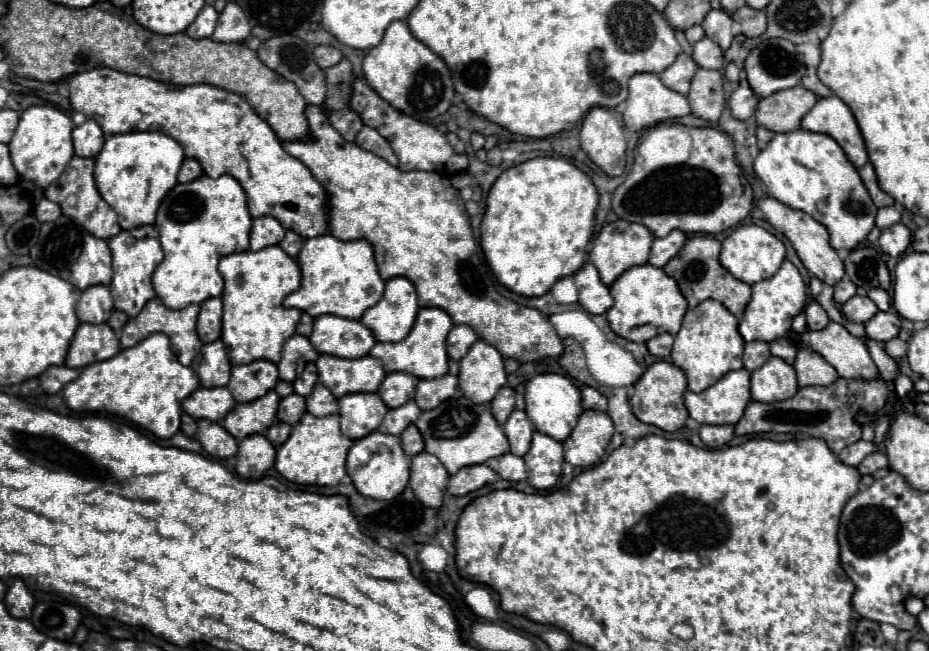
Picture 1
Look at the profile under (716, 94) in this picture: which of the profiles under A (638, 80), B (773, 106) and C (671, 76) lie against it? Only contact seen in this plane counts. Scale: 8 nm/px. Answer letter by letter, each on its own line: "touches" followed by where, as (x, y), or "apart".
A: touches (689, 104)
B: apart
C: touches (691, 81)

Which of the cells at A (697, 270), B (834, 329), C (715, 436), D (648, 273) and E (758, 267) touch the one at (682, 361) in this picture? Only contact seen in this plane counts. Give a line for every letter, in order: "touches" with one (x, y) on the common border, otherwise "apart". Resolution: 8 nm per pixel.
A: touches (719, 302)
B: apart
C: apart
D: touches (681, 324)
E: apart

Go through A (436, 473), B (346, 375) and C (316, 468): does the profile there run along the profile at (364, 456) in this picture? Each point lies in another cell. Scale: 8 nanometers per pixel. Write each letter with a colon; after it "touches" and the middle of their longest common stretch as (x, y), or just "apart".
A: touches (409, 471)
B: apart
C: touches (346, 458)

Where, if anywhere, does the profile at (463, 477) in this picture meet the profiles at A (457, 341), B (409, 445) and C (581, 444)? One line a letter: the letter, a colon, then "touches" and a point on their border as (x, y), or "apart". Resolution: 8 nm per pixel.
A: apart
B: apart
C: apart

